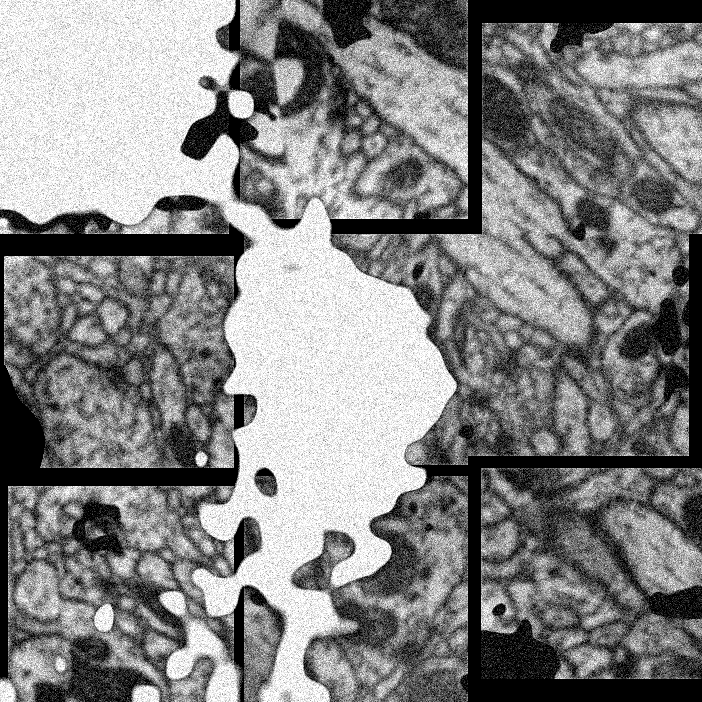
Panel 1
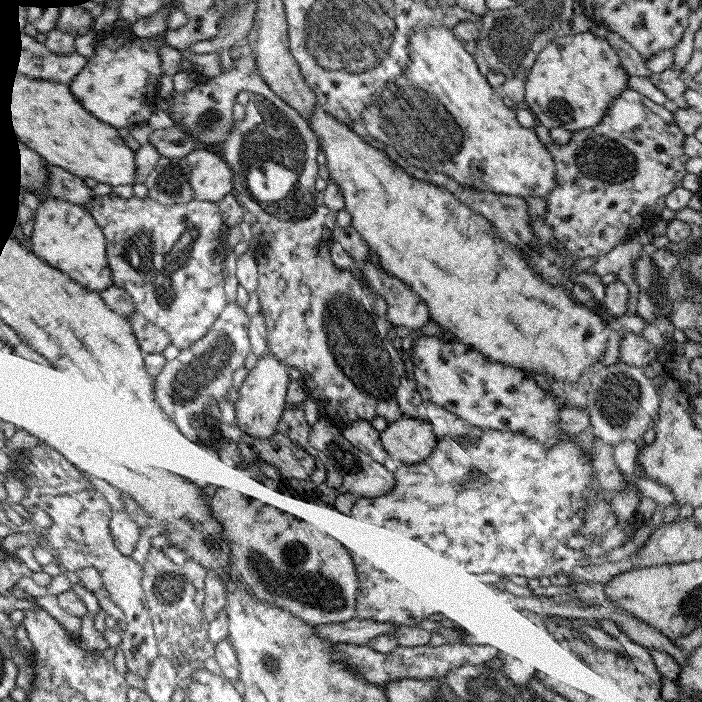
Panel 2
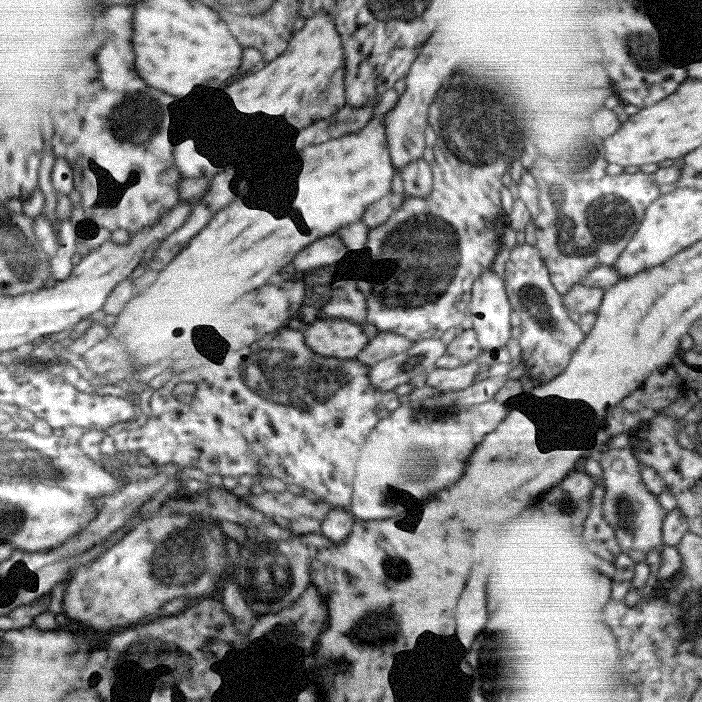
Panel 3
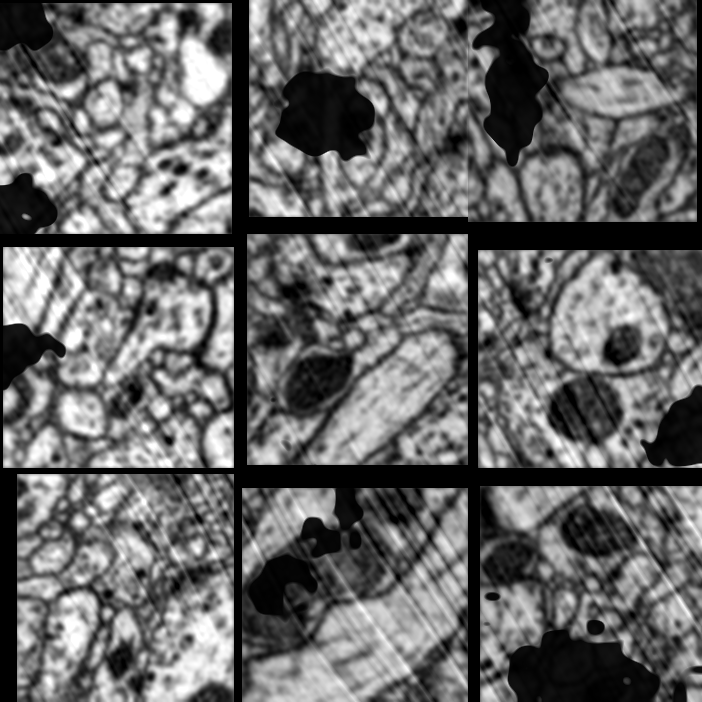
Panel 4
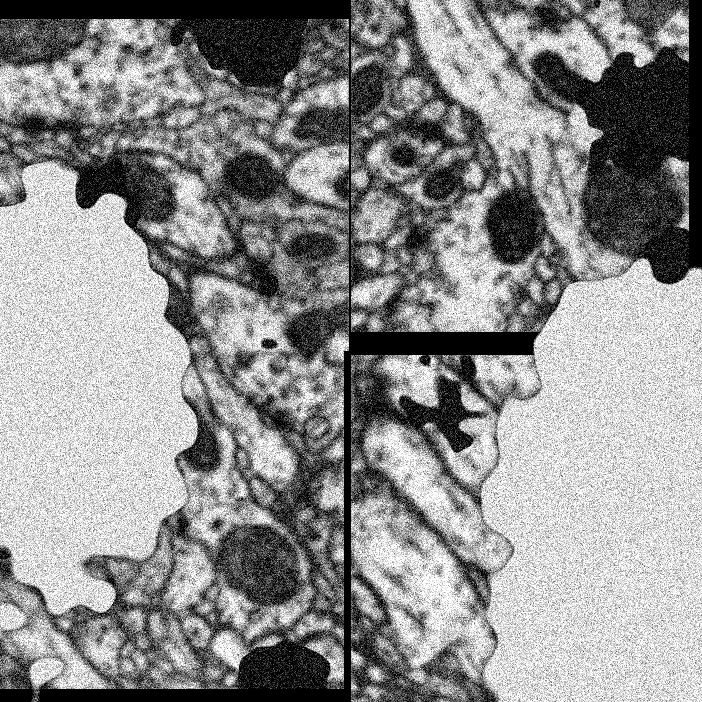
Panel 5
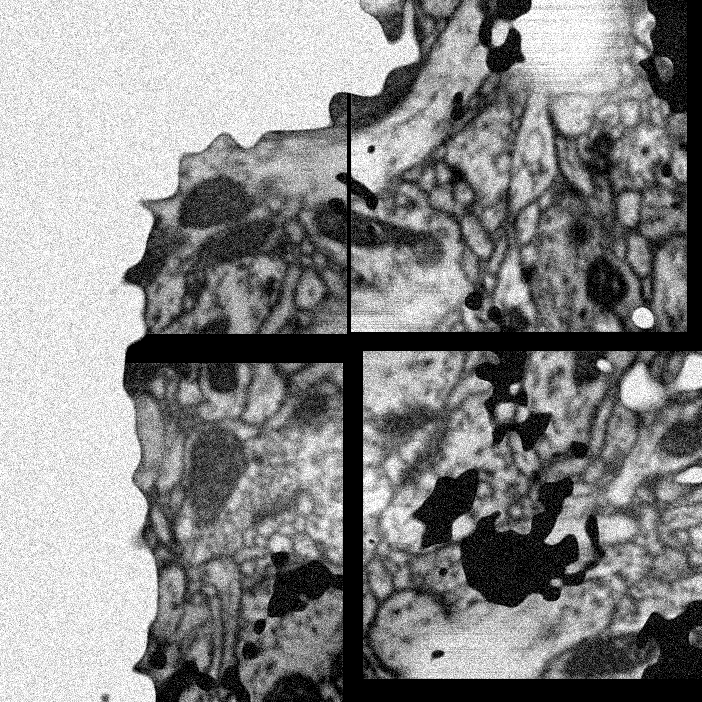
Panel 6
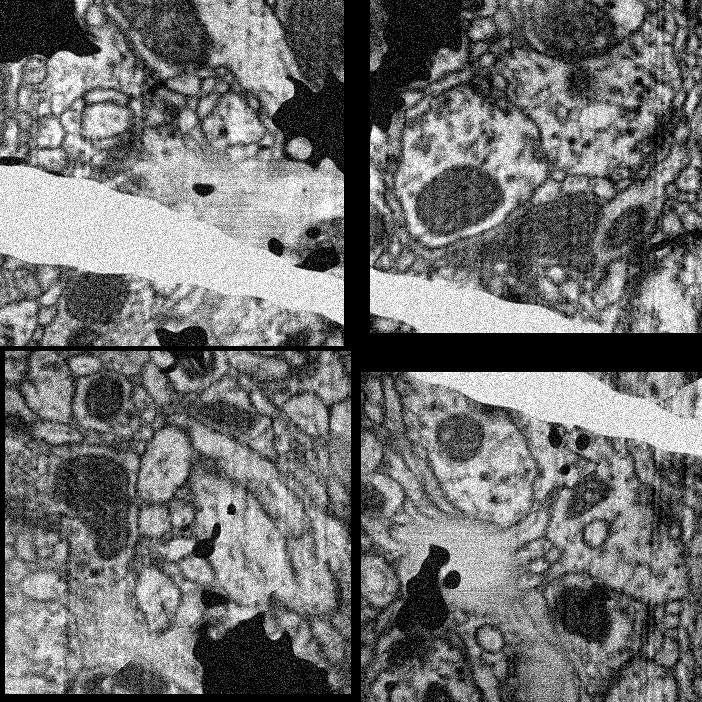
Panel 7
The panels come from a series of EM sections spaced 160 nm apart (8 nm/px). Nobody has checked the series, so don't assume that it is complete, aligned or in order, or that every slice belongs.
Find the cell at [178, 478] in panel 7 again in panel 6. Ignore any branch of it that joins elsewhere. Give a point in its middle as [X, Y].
[145, 416]

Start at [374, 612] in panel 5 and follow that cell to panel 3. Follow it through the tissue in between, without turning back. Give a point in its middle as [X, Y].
[325, 252]

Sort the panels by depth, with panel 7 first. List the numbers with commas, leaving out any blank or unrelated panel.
7, 6, 4, 1, 2, 3, 5

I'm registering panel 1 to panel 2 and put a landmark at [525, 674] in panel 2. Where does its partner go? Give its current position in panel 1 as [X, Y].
[575, 87]

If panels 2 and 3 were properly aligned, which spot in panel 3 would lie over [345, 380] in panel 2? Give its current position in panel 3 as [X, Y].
[419, 305]

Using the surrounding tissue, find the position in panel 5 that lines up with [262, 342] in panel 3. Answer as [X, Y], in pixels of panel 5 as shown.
[417, 686]

